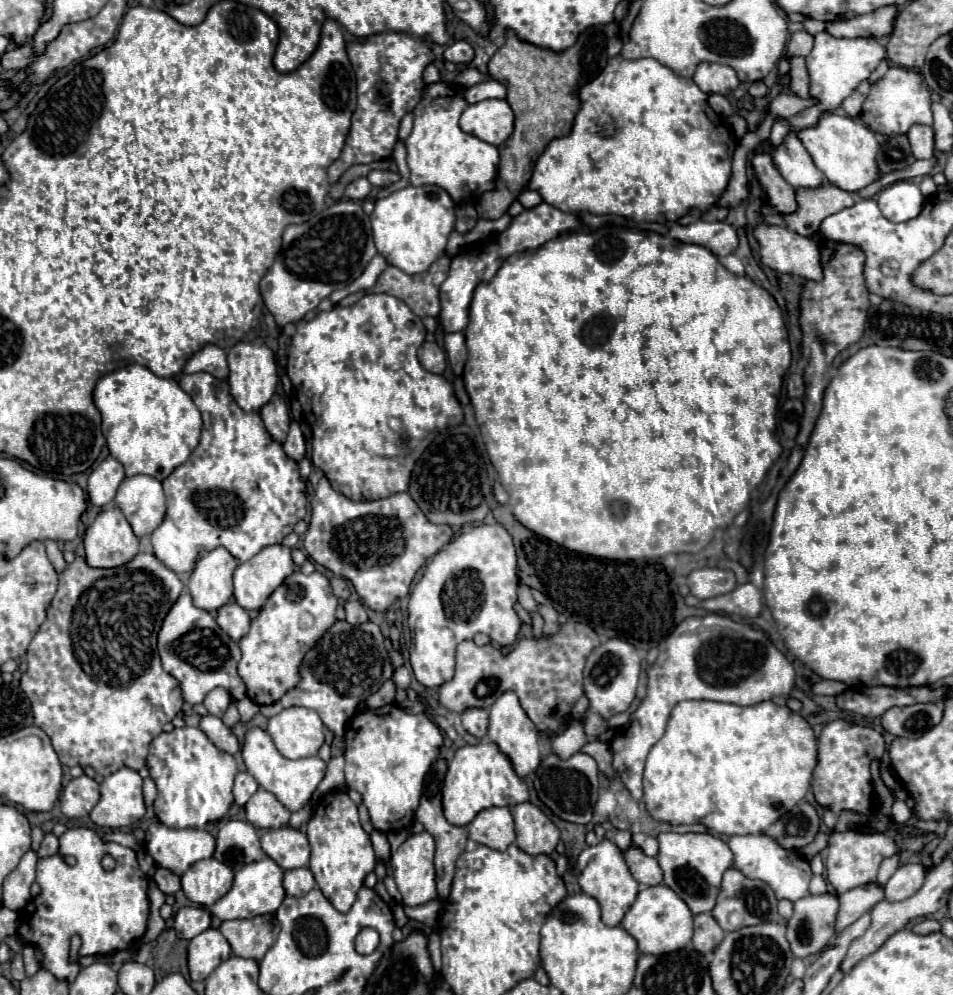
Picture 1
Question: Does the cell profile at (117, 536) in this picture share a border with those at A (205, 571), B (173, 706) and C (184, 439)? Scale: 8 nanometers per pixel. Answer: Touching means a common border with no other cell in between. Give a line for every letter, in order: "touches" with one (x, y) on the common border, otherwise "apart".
A: apart
B: touches (113, 566)
C: apart

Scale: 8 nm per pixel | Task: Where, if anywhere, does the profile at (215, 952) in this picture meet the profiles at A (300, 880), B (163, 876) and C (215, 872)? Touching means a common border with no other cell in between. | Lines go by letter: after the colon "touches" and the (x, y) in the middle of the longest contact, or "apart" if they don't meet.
A: apart
B: apart
C: apart

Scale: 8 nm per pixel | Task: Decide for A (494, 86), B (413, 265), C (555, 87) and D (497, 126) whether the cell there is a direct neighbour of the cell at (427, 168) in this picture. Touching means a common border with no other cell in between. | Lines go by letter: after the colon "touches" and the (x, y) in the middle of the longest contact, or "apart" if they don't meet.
A: touches (465, 97)
B: touches (439, 187)
C: touches (496, 177)
D: touches (471, 133)

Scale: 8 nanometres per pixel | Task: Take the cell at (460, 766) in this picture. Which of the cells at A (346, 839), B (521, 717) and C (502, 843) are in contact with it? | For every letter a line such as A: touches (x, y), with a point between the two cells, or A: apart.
A: apart
B: touches (505, 755)
C: touches (486, 809)

